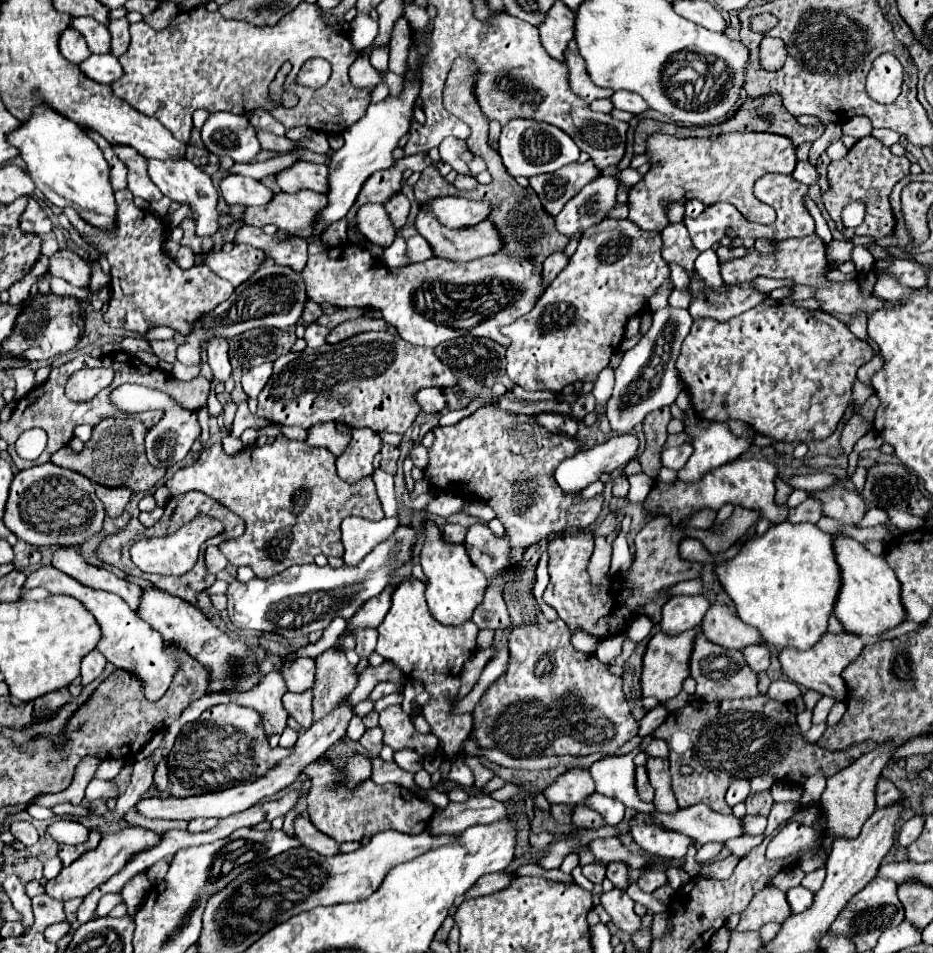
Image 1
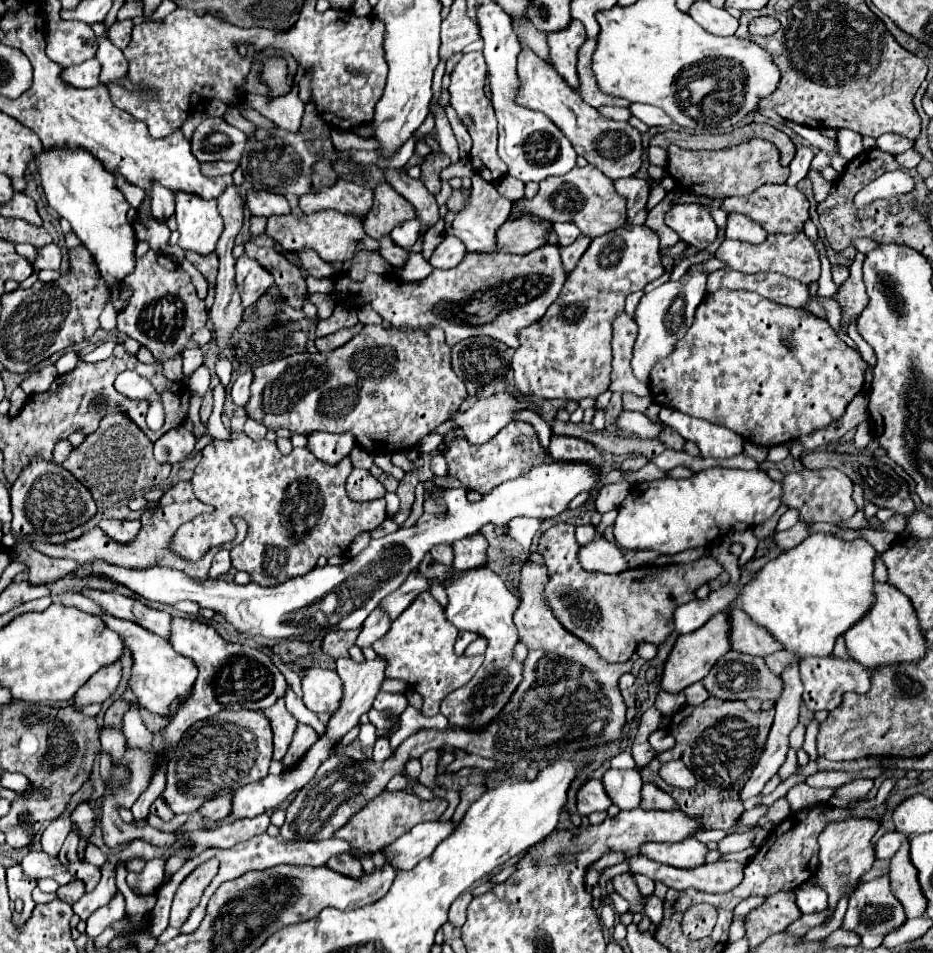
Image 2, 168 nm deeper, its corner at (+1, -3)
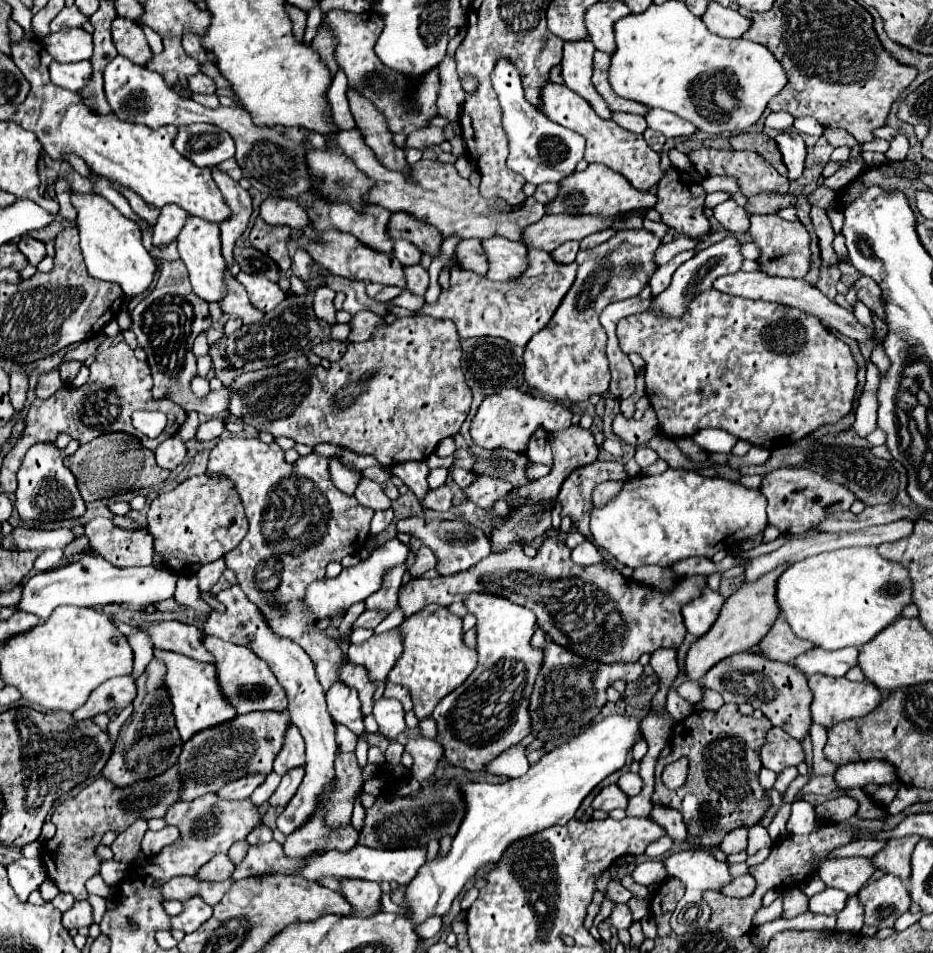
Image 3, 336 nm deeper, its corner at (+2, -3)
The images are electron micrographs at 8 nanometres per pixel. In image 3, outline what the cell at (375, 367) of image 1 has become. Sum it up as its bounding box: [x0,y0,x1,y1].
[228,316,472,466]

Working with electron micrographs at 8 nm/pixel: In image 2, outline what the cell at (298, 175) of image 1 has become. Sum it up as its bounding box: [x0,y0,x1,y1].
[299,184,373,220]

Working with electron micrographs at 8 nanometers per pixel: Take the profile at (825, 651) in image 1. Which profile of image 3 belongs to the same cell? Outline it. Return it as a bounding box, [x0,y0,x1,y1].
[808,674,882,726]

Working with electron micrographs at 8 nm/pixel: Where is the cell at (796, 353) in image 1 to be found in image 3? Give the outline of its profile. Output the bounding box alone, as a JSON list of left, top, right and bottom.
[618,290,858,450]

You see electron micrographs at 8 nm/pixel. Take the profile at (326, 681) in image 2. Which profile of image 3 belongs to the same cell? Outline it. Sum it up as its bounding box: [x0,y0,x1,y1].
[326,682,364,736]

